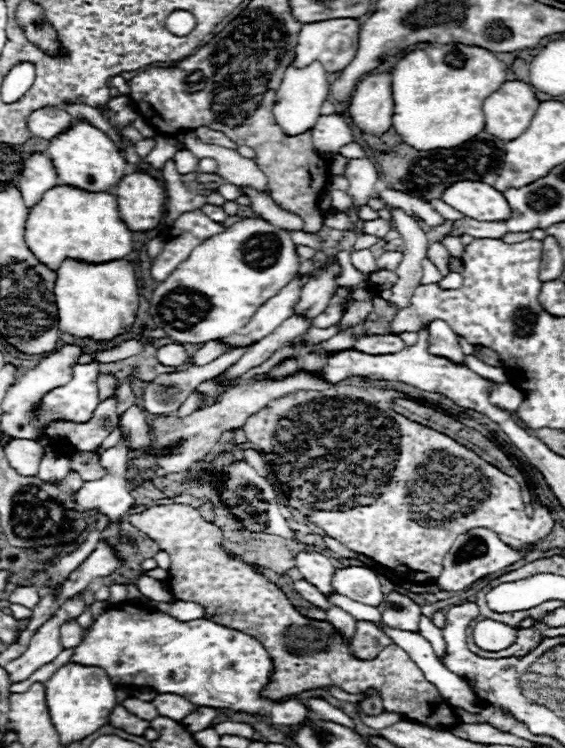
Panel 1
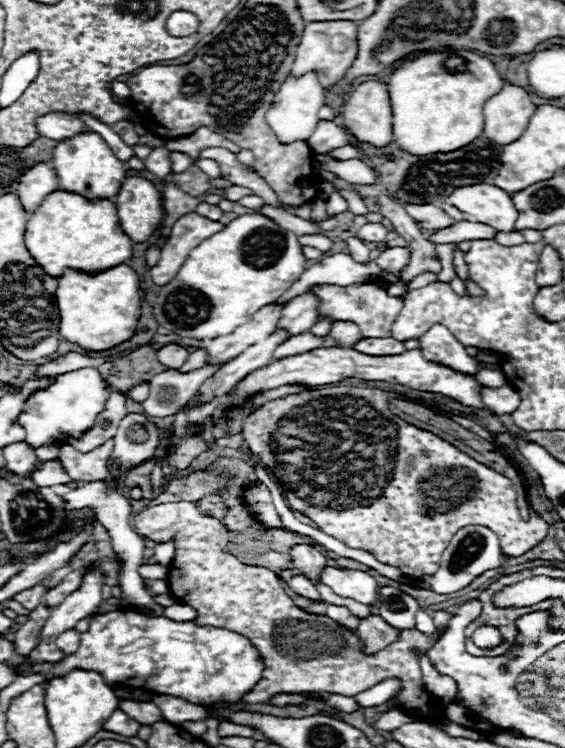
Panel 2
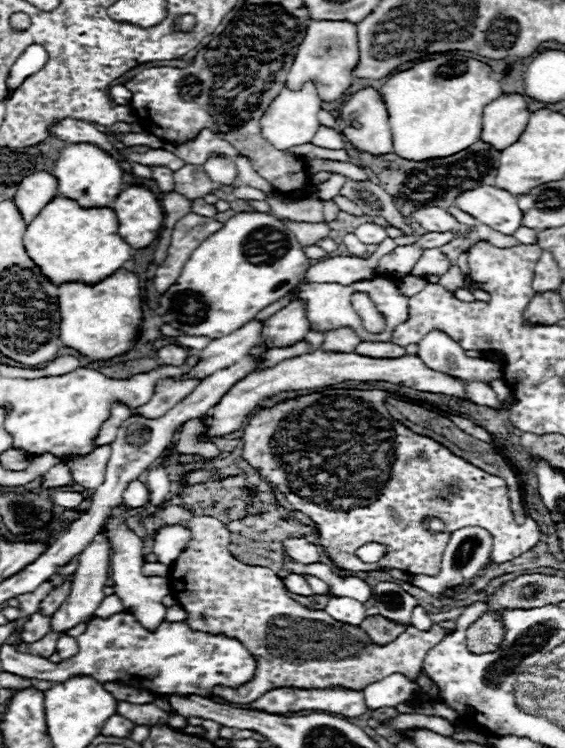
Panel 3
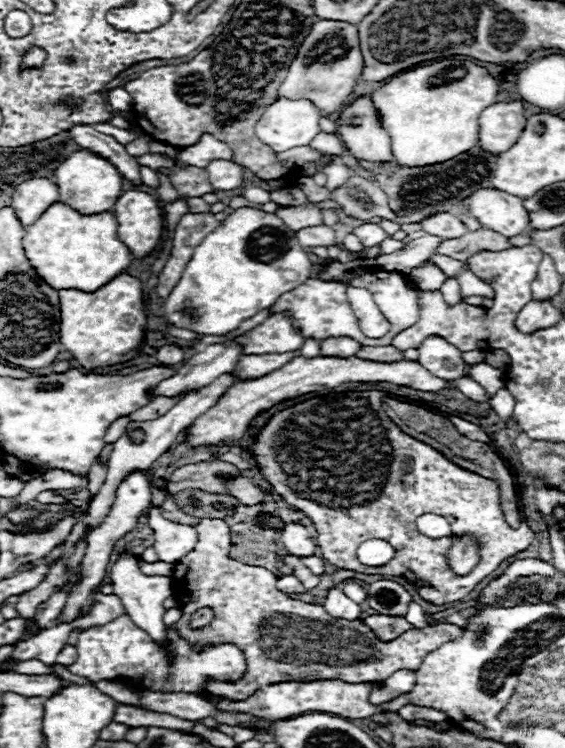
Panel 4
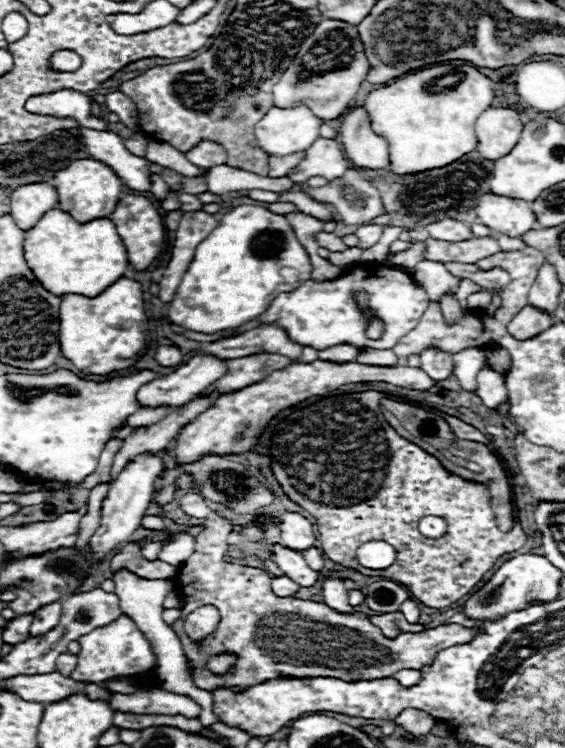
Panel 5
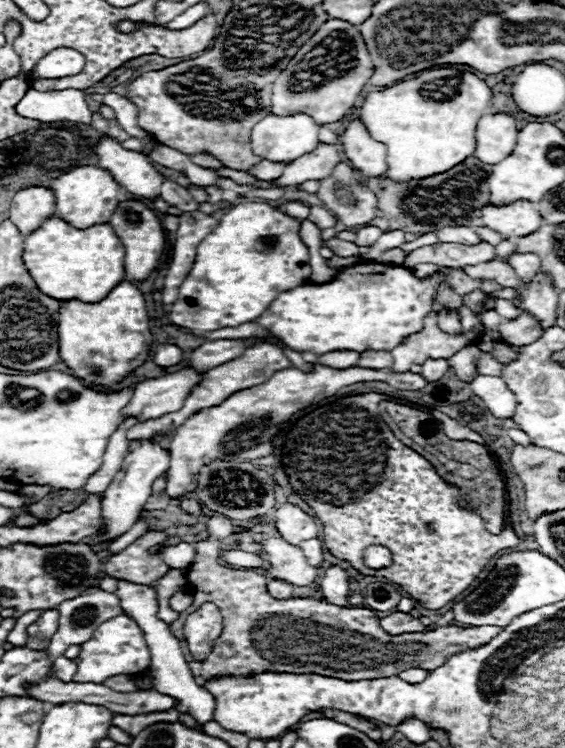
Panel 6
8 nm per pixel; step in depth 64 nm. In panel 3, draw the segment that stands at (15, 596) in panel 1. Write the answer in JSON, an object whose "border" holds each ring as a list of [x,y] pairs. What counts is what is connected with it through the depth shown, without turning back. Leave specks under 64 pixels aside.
{"border":[[[48,580],[44,584],[40,584],[34,592],[28,592],[28,594],[18,596],[18,600],[20,600],[20,606],[18,608],[22,610],[22,614],[24,616],[32,616],[38,610],[38,604],[52,592],[52,588],[54,588],[54,584]]]}

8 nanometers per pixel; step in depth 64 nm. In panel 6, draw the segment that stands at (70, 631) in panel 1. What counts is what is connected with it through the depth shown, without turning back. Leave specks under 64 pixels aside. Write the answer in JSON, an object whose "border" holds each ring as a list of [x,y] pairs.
{"border":[[[60,656],[54,664],[54,676],[58,676],[60,680],[72,680],[76,672],[76,662],[74,660],[66,660],[64,656]]]}

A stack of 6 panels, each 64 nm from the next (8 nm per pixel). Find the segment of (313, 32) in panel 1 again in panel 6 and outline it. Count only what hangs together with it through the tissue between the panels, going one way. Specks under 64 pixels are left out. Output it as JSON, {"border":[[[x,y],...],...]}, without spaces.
{"border":[[[328,20],[322,24],[322,28],[296,52],[296,56],[288,62],[288,66],[280,72],[278,80],[274,82],[272,92],[272,114],[278,116],[290,116],[294,112],[306,112],[318,126],[326,126],[332,122],[340,122],[348,110],[354,108],[354,102],[364,88],[364,84],[372,76],[372,60],[366,52],[366,42],[362,40],[362,34],[356,26],[344,22],[344,20]]]}

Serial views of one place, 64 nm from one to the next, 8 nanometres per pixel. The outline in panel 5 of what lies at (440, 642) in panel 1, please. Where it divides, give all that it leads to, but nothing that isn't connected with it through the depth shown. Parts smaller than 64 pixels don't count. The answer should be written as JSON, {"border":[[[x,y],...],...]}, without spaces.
{"border":[[[413,599],[406,600],[400,607],[400,611],[404,616],[406,616],[406,620],[408,622],[418,622],[418,616],[420,616],[420,608],[418,608],[418,604]]]}

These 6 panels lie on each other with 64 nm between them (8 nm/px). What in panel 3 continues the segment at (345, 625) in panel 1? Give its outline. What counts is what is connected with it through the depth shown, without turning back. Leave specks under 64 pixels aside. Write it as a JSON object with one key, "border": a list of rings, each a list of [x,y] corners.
{"border":[[[330,596],[324,612],[338,622],[346,624],[360,624],[366,618],[366,608],[358,600],[350,600],[344,596]]]}

